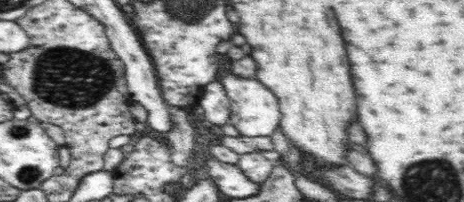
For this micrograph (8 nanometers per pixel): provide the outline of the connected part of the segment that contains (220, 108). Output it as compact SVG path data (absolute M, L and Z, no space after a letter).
M219 79L204 87L197 103L203 108L202 114L209 123L219 126L229 124L230 100Z

